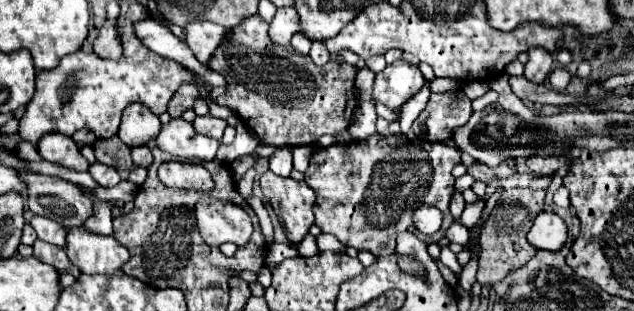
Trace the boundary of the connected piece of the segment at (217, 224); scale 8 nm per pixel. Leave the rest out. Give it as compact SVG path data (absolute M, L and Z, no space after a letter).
M203 194L195 210L199 232L209 246L221 246L223 242L245 246L249 242L251 218L241 206Z

